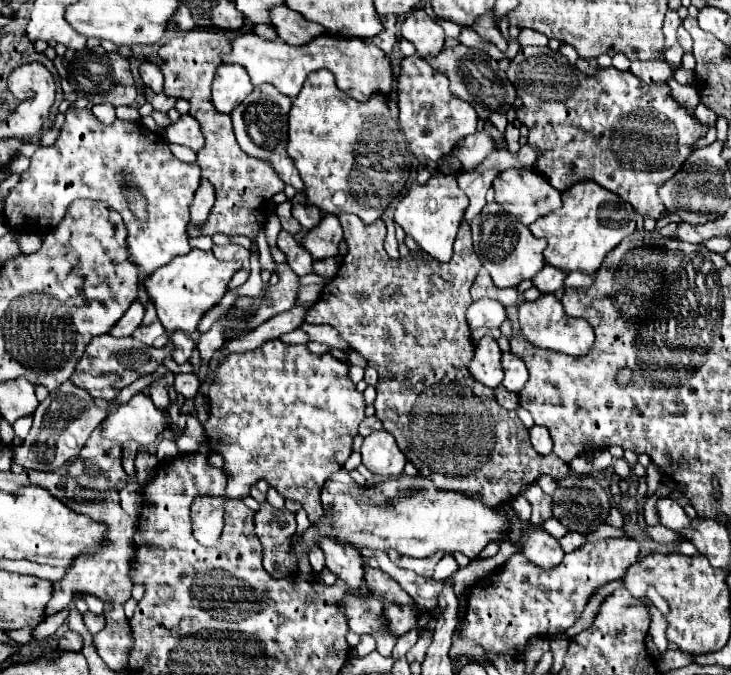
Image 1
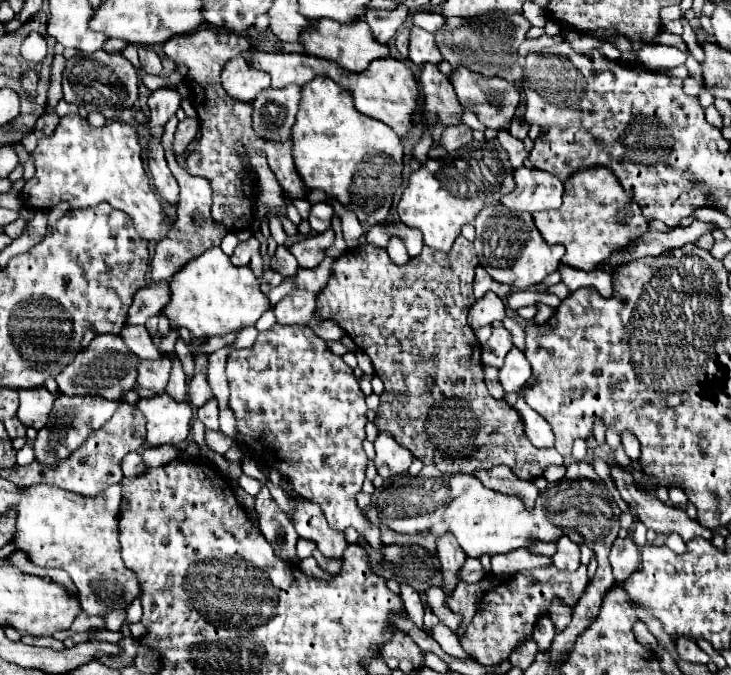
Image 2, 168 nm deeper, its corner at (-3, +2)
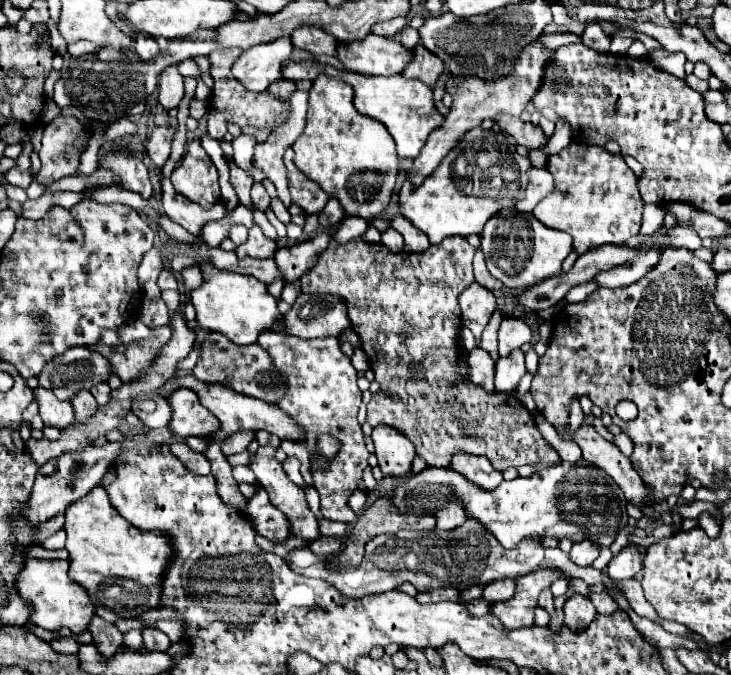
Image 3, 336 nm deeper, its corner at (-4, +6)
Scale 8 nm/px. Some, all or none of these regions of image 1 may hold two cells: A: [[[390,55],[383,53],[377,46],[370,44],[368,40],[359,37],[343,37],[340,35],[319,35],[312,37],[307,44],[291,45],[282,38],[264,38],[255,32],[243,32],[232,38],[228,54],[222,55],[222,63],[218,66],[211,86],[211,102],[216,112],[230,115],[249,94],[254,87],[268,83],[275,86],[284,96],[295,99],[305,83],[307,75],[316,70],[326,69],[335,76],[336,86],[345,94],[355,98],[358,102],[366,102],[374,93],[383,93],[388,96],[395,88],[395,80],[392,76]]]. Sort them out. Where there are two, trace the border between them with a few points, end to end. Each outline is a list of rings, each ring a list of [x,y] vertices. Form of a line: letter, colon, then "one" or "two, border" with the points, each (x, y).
A: two, border (222, 63), (238, 63), (246, 72), (253, 87)

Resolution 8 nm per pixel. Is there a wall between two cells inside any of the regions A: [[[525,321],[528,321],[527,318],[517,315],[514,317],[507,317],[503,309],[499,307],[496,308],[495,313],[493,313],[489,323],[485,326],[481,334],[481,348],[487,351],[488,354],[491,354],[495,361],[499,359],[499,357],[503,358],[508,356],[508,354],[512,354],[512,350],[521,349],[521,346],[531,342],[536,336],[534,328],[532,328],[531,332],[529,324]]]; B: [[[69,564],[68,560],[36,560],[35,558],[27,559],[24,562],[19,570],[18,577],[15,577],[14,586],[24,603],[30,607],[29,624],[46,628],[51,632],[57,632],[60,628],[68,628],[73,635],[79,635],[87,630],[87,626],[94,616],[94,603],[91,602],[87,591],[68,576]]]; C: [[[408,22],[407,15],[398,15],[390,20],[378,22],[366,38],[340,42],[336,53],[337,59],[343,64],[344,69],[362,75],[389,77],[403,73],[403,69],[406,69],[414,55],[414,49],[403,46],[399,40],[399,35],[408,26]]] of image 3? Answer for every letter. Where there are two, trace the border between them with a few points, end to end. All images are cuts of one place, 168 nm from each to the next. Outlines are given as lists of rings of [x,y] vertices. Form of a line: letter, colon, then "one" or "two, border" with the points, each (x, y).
A: two, border (506, 316), (501, 320), (497, 330), (497, 353), (500, 356)
B: one
C: two, border (372, 32), (385, 37), (398, 38)

